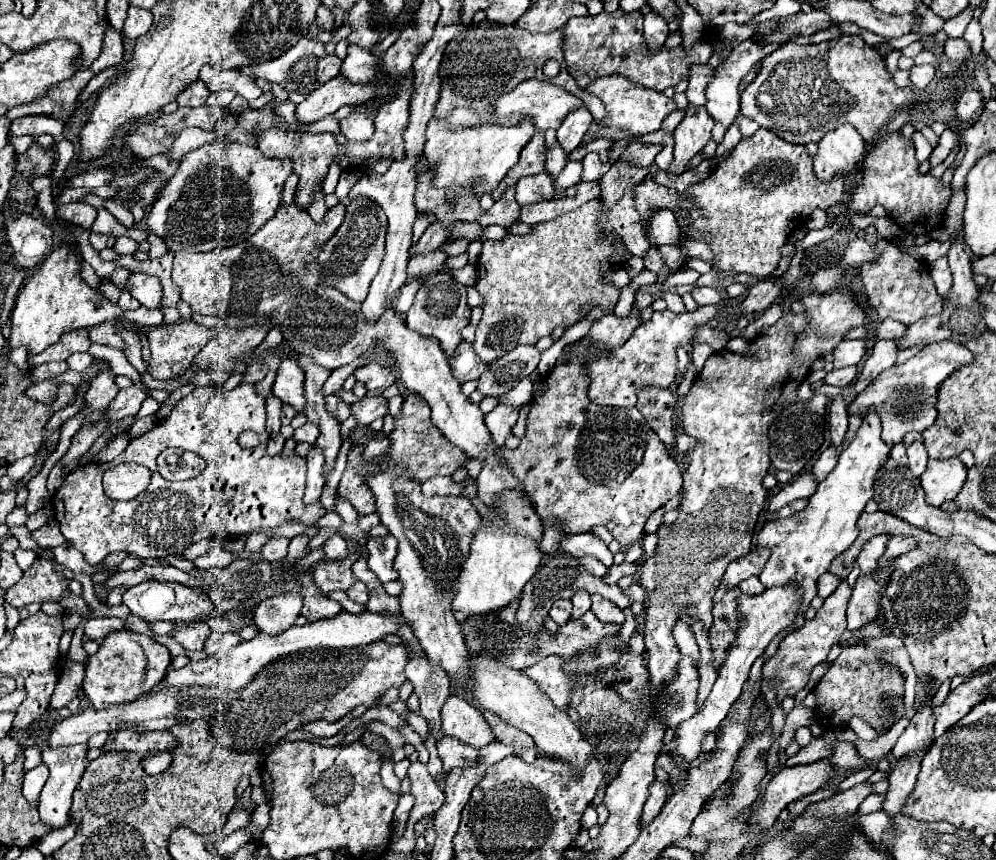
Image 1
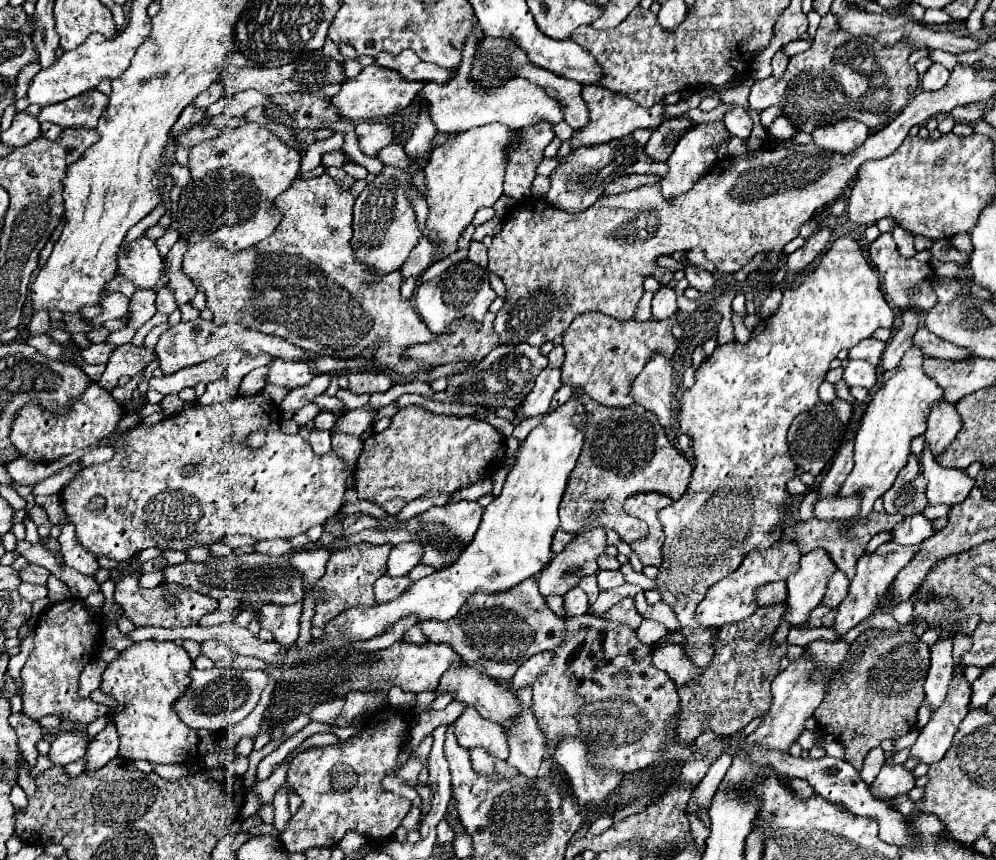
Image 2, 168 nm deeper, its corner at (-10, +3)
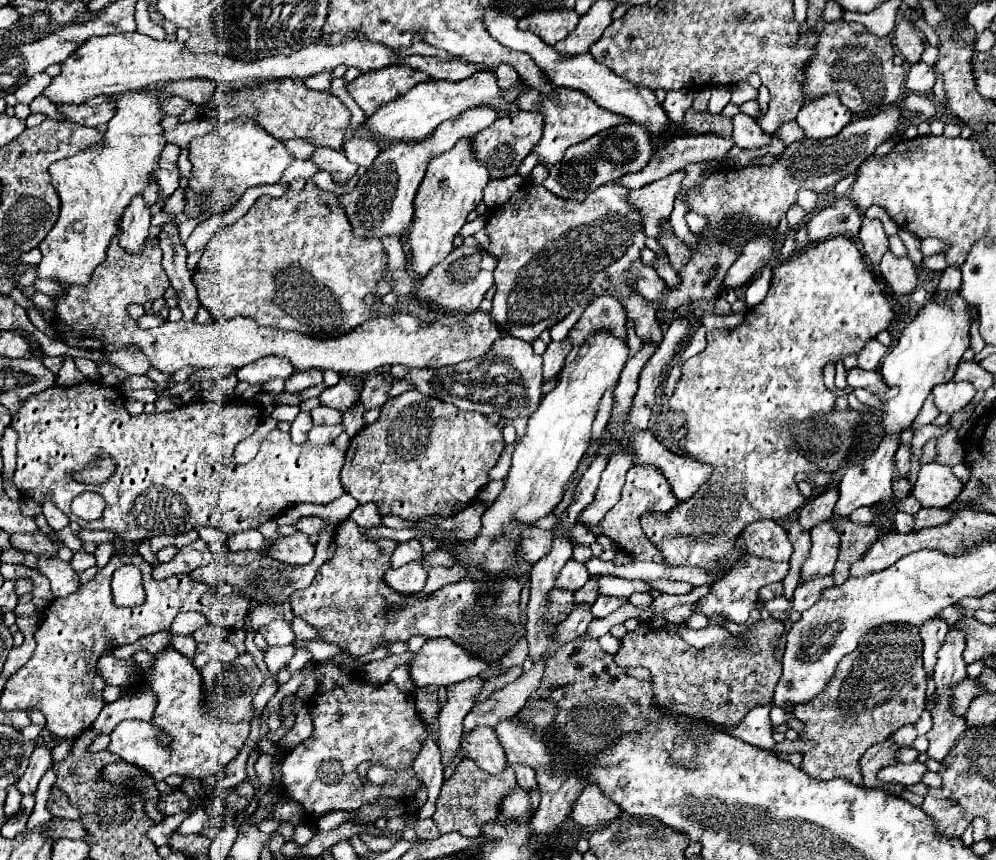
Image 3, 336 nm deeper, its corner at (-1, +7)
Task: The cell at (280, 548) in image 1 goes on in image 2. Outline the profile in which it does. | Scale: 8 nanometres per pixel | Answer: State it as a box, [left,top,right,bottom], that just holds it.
[255,539,293,555]

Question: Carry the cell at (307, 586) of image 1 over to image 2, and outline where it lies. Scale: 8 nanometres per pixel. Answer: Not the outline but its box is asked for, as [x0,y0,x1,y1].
[291,549,331,589]

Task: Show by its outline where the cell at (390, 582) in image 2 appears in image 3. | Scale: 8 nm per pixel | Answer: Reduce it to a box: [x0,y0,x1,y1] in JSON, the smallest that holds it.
[384,561,428,593]

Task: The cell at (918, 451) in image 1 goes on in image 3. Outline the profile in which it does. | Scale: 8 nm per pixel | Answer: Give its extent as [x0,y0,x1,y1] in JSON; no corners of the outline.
[932,381,976,413]

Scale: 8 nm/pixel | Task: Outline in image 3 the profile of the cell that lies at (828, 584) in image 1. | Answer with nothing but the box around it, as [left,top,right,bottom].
[792,575,834,613]

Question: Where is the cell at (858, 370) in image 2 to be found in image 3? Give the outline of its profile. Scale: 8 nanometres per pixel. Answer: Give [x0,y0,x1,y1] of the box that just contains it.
[848,369,898,399]

